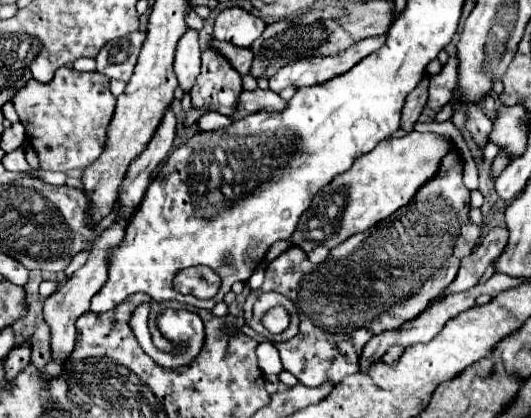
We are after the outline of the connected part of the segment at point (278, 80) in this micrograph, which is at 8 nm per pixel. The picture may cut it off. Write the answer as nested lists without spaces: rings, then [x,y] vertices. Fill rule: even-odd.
[[[373,36],[357,42],[355,46],[347,48],[347,52],[341,52],[339,56],[319,56],[319,58],[297,60],[295,64],[289,64],[287,68],[281,68],[275,76],[271,76],[269,90],[281,92],[287,86],[307,88],[307,86],[327,82],[347,72],[349,68],[353,68],[361,58],[379,50],[383,46],[383,40],[385,36]]]

